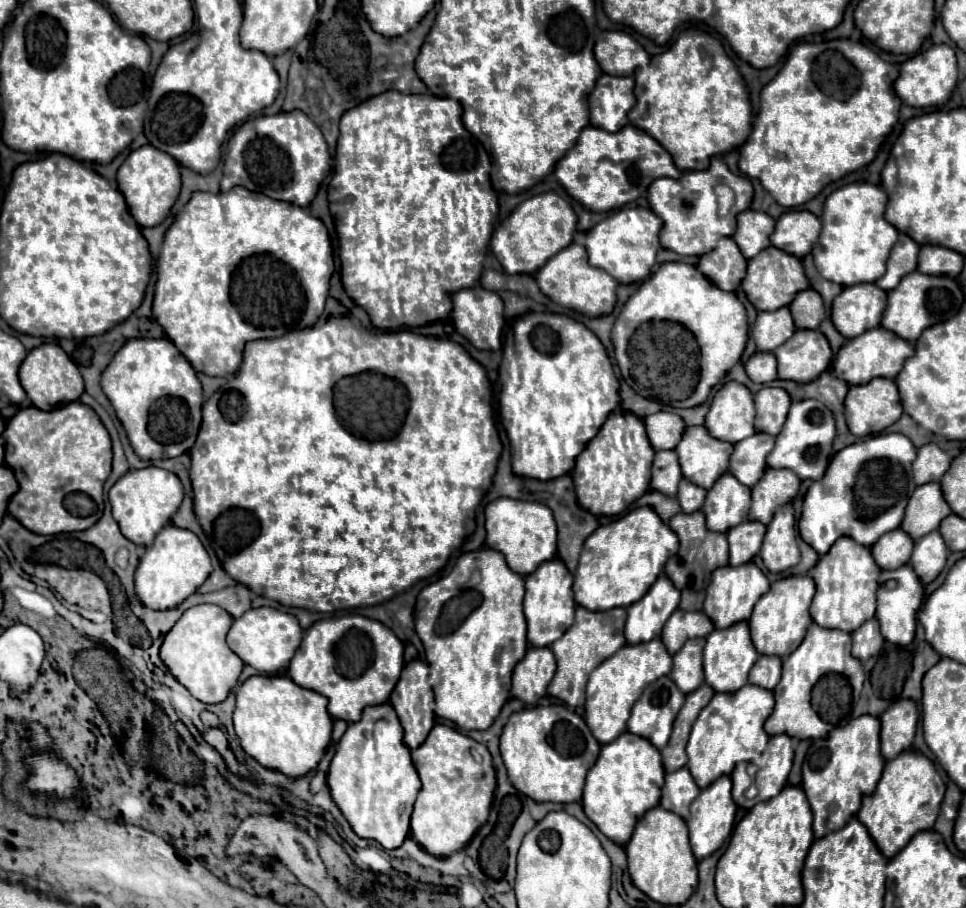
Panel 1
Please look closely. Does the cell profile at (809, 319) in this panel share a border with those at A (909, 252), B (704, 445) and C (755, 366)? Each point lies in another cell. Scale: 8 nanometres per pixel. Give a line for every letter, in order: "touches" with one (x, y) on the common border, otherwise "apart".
A: apart
B: apart
C: apart

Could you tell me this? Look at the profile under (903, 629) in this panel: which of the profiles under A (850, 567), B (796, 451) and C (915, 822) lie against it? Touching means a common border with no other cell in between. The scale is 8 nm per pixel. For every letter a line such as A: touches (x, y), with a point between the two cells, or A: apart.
A: touches (876, 593)
B: apart
C: apart

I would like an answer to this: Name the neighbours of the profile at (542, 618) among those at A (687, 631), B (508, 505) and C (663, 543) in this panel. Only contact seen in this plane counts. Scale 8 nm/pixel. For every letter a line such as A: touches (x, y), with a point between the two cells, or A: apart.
A: apart
B: touches (538, 564)
C: touches (572, 589)

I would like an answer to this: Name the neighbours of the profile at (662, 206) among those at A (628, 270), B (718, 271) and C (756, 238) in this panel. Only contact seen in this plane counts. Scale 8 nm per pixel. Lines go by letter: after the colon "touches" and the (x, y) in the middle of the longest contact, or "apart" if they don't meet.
A: touches (662, 225)
B: touches (716, 244)
C: touches (735, 219)

